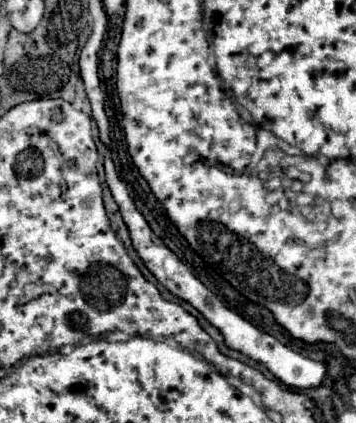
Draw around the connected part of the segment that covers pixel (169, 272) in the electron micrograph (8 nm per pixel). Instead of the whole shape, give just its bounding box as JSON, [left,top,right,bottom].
[104,157,327,390]

